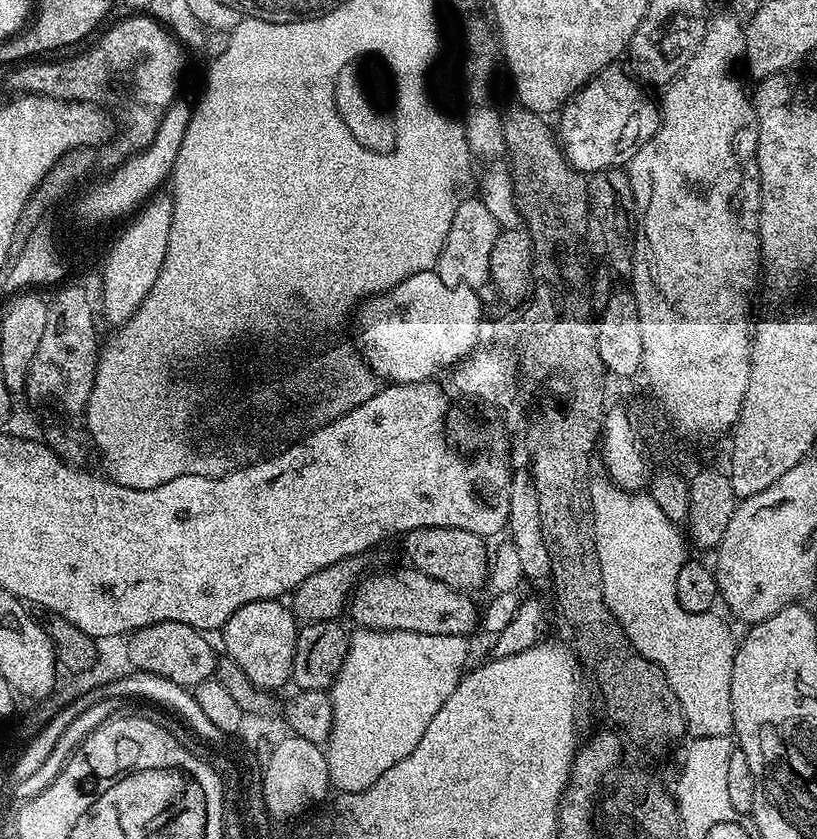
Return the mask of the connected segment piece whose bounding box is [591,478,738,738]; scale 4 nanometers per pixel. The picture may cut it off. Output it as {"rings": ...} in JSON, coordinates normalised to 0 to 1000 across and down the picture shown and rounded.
{"rings":[[[743,570],[726,571],[723,579],[729,659],[737,679],[739,716],[756,737],[761,751],[766,751],[774,769],[793,787],[807,791],[815,803],[820,822],[830,827],[841,871],[848,878],[895,878],[898,846],[894,832],[894,803],[898,799],[903,758],[896,754],[895,746],[884,735],[876,734],[875,728],[845,732],[845,727],[835,727],[835,722],[830,722],[825,694],[830,694],[830,679],[835,679],[840,666],[840,644],[834,631],[823,625],[820,617],[815,617],[815,613],[805,608],[805,598],[800,598],[800,594],[787,585],[758,582]]]}

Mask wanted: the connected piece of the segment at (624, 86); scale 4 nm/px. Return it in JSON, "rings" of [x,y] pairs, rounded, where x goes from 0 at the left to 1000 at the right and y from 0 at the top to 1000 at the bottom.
{"rings":[[[759,79],[737,82],[684,130],[683,170],[710,205],[726,207],[777,192],[781,179],[808,154],[807,128],[788,116],[789,106],[765,86]]]}

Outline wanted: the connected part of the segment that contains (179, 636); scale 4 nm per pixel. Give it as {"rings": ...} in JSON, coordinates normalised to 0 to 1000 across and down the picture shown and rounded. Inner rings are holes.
{"rings":[[[193,741],[155,759],[159,775],[159,789],[163,797],[174,801],[187,801],[215,813],[228,821],[239,820],[242,813],[261,809],[264,800],[267,777],[259,774],[251,754],[244,749],[235,749],[223,741]]]}

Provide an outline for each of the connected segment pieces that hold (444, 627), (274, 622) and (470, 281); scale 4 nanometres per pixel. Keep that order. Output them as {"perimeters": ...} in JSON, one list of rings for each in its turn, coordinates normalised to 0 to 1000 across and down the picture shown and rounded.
{"perimeters":[[[[503,675],[486,682],[460,682],[447,685],[428,707],[428,729],[437,745],[477,751],[502,751],[517,756],[572,759],[585,749],[585,720],[572,704],[546,698],[536,689],[526,689]]],[[[341,714],[306,718],[301,722],[286,727],[286,732],[274,744],[272,750],[273,776],[283,787],[291,789],[291,794],[296,794],[296,803],[301,803],[301,808],[306,808],[306,813],[311,813],[311,818],[316,818],[321,822],[339,822],[338,820],[345,819],[348,814],[351,816],[356,812],[364,752],[364,735],[351,719],[344,718]]],[[[569,236],[561,250],[556,250],[556,265],[551,265],[551,274],[531,323],[541,336],[546,336],[546,341],[588,346],[591,338],[599,337],[600,298],[605,298],[605,288],[614,273],[591,240],[588,236],[578,237]]]]}

